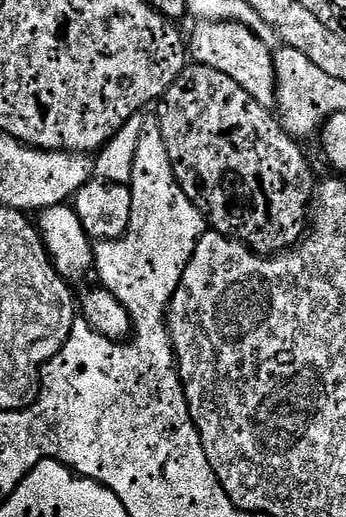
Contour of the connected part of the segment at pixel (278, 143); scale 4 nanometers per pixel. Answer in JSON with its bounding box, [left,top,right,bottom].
[158,65,318,226]

